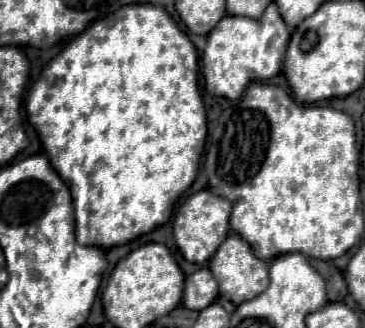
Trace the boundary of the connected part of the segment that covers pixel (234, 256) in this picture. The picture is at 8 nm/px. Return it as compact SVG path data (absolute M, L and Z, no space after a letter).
M230 233L226 237L226 241L218 247L214 257L210 259L210 271L216 275L220 295L226 297L228 301L236 303L236 305L240 305L242 301L254 299L256 295L264 293L268 287L268 263L258 259L252 253L252 247L236 233Z

